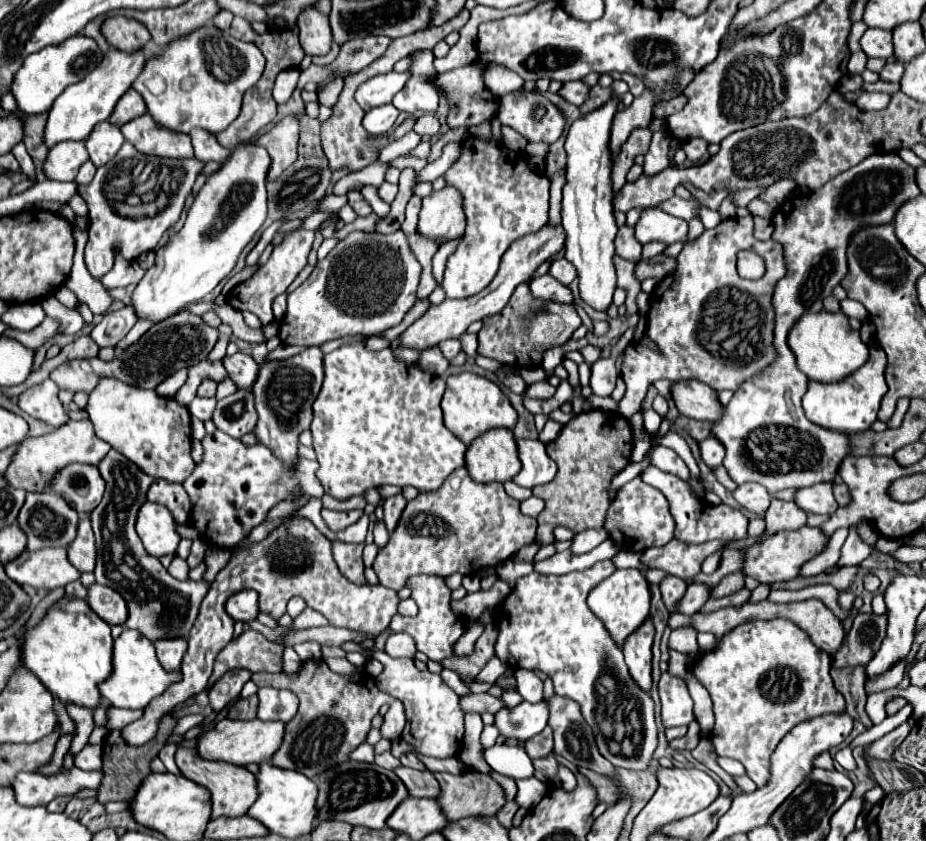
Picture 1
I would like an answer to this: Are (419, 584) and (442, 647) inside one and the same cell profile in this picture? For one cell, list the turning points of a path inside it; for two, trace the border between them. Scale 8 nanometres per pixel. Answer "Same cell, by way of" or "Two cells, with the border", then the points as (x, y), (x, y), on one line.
Same cell, by way of (433, 588)

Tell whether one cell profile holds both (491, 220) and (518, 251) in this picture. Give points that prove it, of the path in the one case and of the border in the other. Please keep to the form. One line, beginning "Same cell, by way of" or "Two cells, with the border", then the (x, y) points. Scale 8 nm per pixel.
Two cells, with the border (492, 281), (499, 271), (502, 257), (508, 250), (508, 247), (516, 239), (530, 233), (536, 233), (536, 231), (540, 231), (547, 224)

